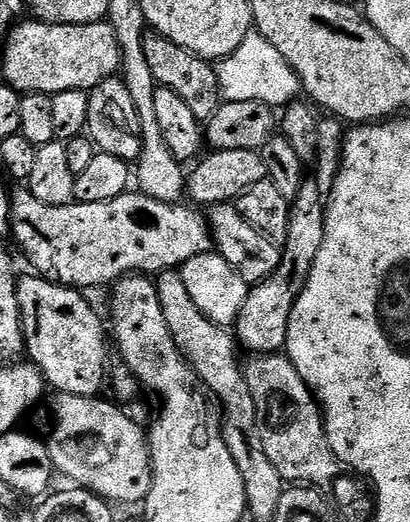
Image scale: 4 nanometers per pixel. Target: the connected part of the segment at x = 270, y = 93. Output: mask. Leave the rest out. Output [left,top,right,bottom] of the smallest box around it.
[216,31,302,108]

